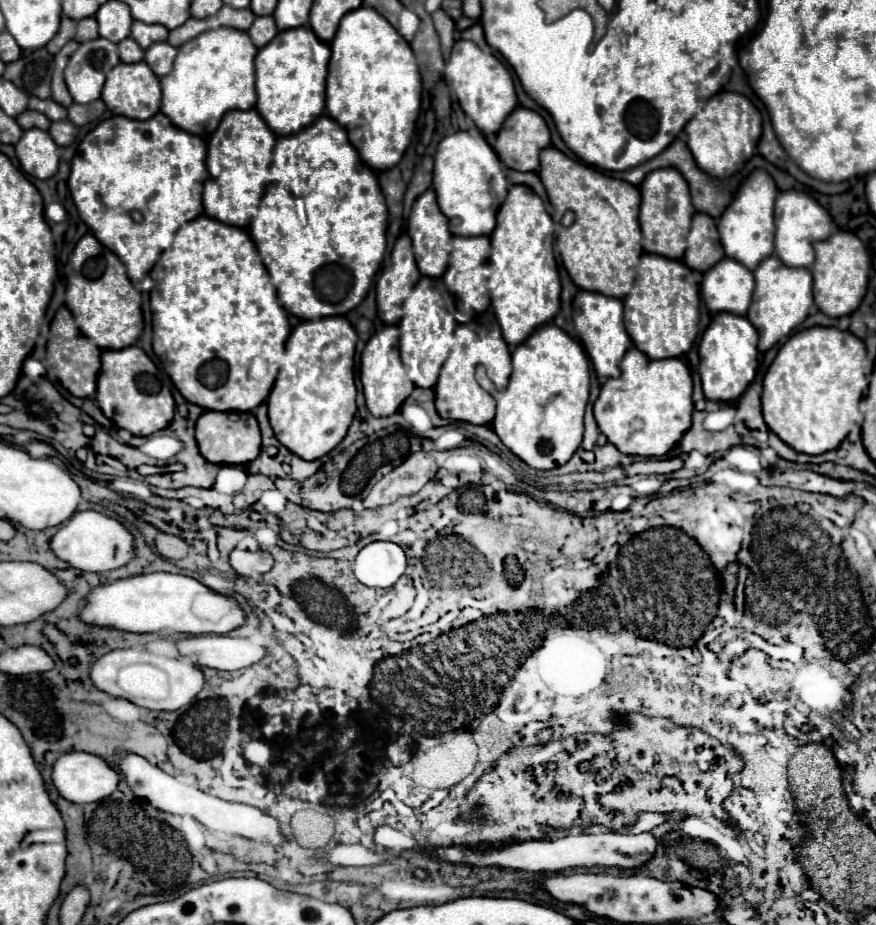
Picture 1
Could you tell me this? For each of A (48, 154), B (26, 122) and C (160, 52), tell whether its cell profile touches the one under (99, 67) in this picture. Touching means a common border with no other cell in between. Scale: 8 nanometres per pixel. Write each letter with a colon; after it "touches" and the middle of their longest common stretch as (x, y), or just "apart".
A: apart
B: apart
C: apart

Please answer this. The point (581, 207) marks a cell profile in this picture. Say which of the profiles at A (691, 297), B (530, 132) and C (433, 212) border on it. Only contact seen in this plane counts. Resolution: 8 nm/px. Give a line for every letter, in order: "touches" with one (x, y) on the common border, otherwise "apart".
A: touches (635, 277)
B: touches (539, 158)
C: apart

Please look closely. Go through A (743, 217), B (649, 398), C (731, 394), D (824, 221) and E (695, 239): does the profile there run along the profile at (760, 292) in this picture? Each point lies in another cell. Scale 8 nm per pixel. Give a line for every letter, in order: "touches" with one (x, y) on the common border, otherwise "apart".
A: touches (761, 261)
B: apart
C: touches (756, 330)
D: touches (788, 265)
E: apart

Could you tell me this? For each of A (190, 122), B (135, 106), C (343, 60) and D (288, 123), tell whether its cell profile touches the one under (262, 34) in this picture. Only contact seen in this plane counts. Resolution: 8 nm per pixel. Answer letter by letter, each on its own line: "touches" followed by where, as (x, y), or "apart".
A: touches (251, 40)
B: apart
C: apart
D: touches (269, 42)

